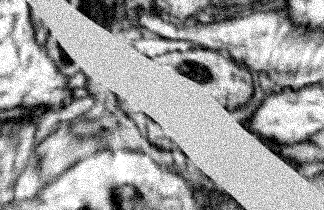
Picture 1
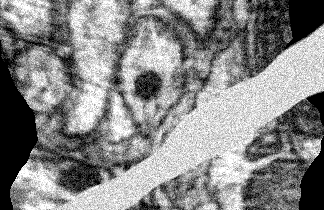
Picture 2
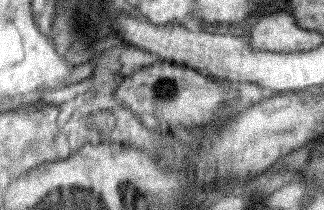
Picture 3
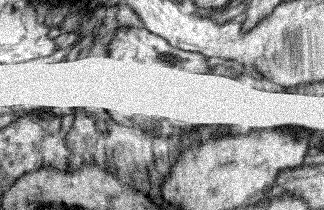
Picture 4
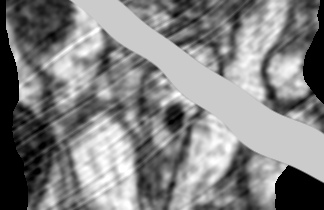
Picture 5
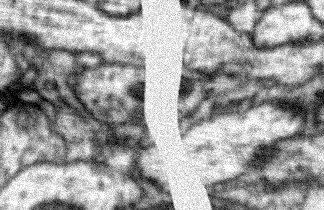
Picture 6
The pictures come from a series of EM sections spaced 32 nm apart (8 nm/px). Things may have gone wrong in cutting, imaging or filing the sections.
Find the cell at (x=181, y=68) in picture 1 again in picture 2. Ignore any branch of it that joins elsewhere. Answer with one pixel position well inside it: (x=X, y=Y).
(x=150, y=73)

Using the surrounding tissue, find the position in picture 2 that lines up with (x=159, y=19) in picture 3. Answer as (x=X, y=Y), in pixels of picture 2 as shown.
(x=63, y=91)

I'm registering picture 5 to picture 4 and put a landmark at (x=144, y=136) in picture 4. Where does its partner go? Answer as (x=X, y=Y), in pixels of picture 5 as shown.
(x=134, y=100)

